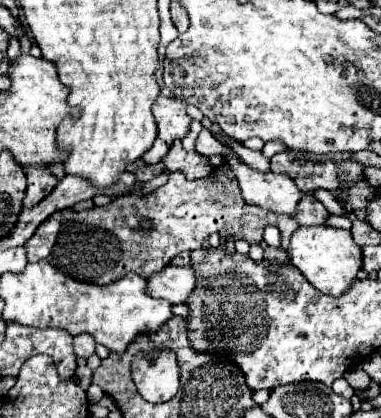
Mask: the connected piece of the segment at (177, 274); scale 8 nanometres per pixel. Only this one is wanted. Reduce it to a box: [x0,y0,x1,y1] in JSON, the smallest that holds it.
[146,265,194,305]

